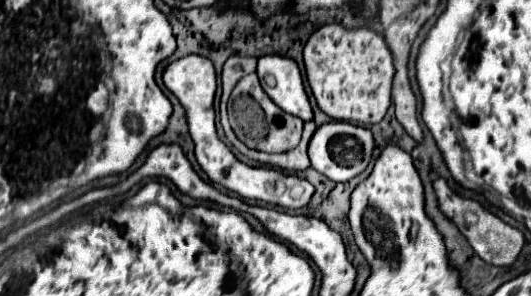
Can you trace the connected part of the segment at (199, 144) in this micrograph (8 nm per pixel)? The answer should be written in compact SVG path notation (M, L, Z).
M189 54L185 58L169 62L167 68L163 70L161 78L163 78L163 84L177 96L177 100L185 108L189 134L195 142L195 158L211 182L217 182L217 184L237 192L241 198L263 200L267 204L275 204L275 206L291 208L291 210L297 210L297 208L303 208L309 204L309 200L315 192L315 188L309 180L305 180L297 174L281 172L271 166L247 166L219 140L217 130L215 130L215 110L213 110L217 78L215 78L215 68L213 68L211 60L207 60L205 56Z

